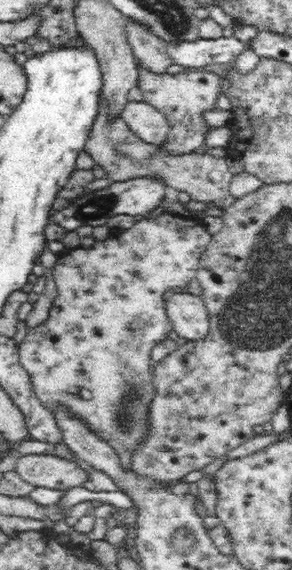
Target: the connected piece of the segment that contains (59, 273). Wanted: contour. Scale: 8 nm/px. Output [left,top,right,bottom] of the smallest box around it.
[19,212,213,471]

